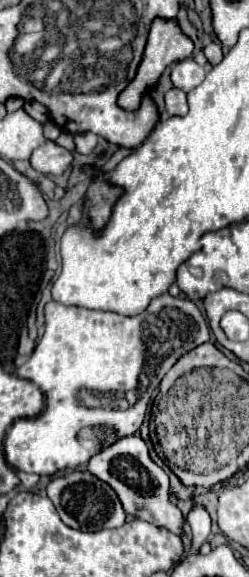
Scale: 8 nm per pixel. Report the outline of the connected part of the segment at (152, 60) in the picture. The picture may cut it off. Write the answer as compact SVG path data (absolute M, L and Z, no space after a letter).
M155 19L153 25L151 25L151 31L149 31L149 39L147 39L147 47L145 47L145 55L143 55L143 61L139 65L139 71L137 71L137 77L129 83L129 87L119 95L119 105L123 109L137 109L139 103L141 103L141 97L145 95L145 91L153 89L159 79L161 79L161 73L165 71L167 65L171 65L173 61L179 61L179 59L187 59L191 57L193 53L193 43L189 37L183 35L181 27L177 25L177 21L163 21L163 19Z

